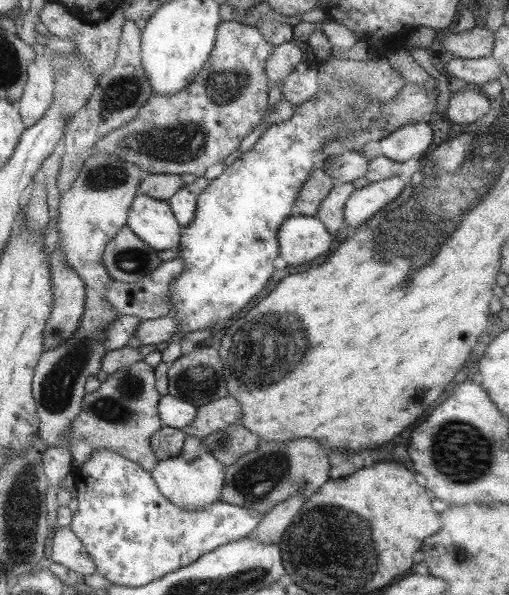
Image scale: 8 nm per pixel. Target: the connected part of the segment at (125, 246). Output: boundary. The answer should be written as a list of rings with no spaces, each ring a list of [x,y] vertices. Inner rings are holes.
[[[125,225],[107,242],[101,263],[111,279],[135,282],[157,268],[161,260]]]

